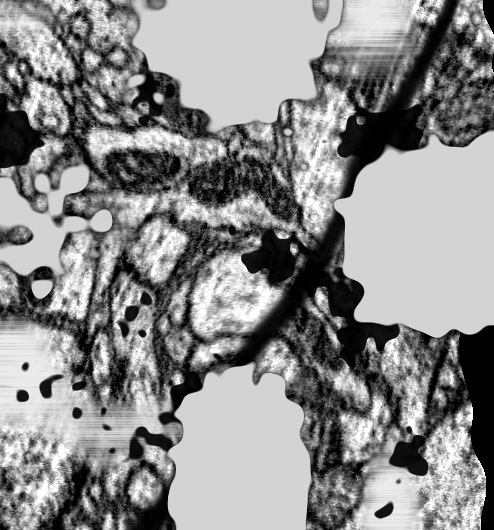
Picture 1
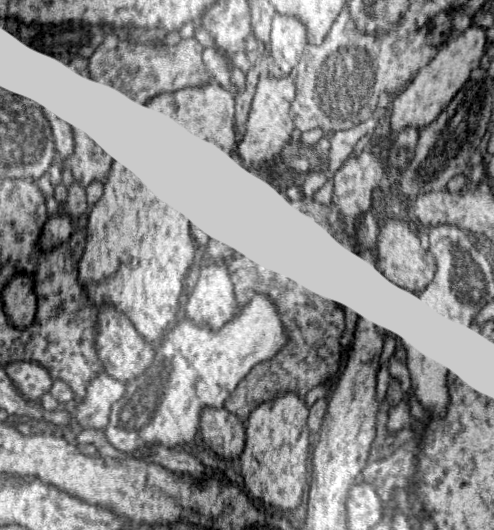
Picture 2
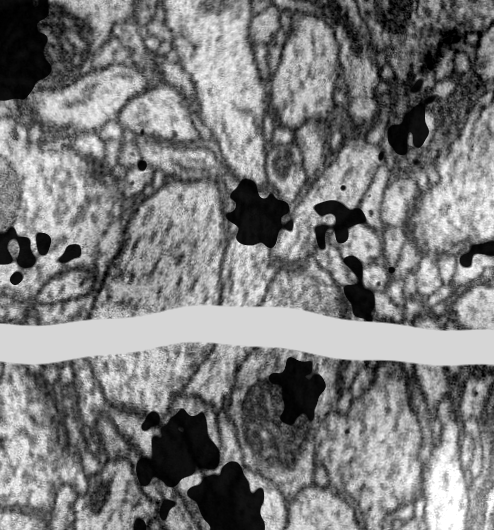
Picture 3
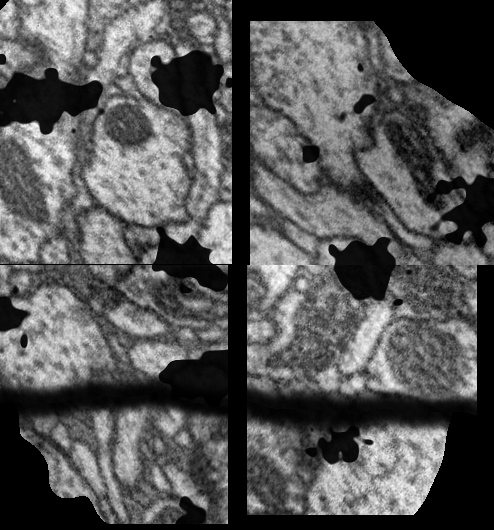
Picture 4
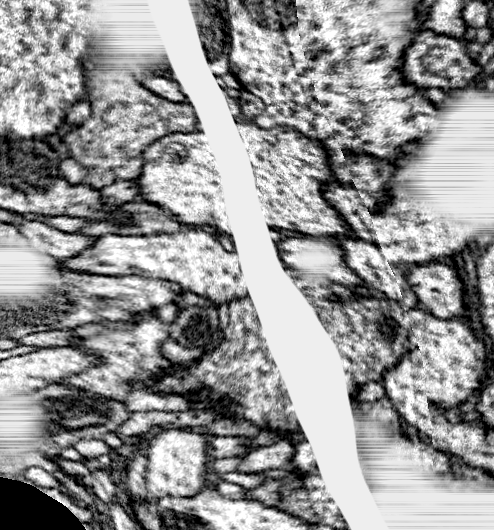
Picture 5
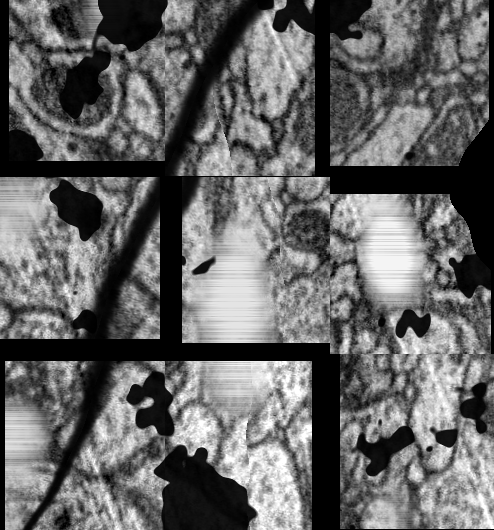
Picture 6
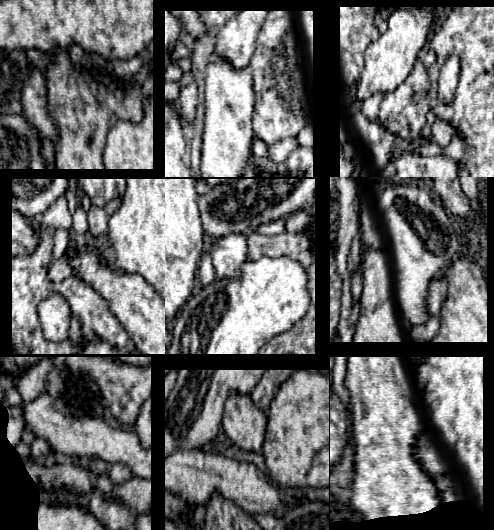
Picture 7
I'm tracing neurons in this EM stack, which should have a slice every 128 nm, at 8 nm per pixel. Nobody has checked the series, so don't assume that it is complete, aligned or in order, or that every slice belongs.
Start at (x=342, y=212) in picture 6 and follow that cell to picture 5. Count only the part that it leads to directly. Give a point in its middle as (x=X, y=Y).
(x=23, y=374)

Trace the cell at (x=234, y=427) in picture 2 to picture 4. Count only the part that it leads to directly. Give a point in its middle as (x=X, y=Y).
(x=102, y=247)

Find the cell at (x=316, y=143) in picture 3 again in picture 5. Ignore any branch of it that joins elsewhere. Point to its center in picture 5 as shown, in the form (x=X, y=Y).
(x=44, y=239)

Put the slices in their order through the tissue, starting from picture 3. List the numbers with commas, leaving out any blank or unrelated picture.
3, 6, 5, 2, 7, 1, 4

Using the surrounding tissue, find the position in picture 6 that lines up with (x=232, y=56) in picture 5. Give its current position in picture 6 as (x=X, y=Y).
(x=70, y=134)

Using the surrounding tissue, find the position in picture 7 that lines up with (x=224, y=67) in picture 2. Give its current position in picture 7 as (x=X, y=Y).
(x=170, y=110)

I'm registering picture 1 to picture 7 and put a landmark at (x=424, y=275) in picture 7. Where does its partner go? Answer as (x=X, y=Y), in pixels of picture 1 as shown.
(x=60, y=331)

